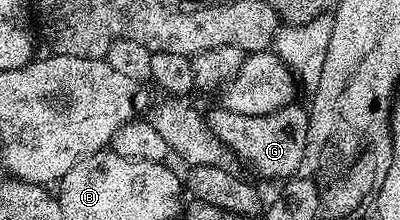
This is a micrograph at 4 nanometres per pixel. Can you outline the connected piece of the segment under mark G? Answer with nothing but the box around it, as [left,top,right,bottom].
[206,102,308,178]

